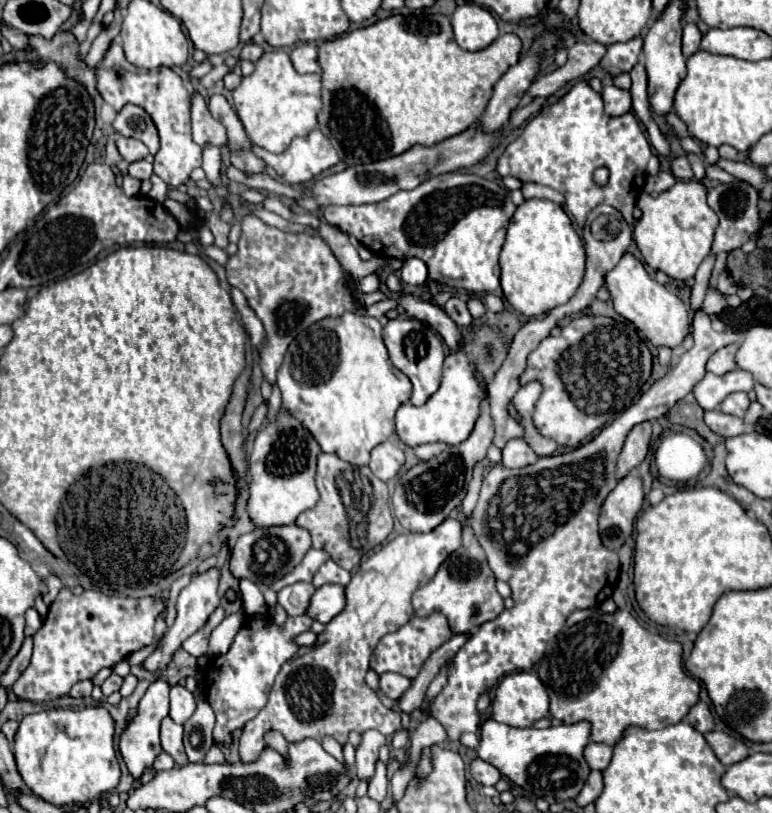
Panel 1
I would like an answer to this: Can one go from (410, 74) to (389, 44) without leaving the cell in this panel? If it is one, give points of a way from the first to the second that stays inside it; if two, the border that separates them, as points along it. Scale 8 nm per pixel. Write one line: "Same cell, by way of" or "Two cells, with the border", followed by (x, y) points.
Same cell, by way of (395, 61)

